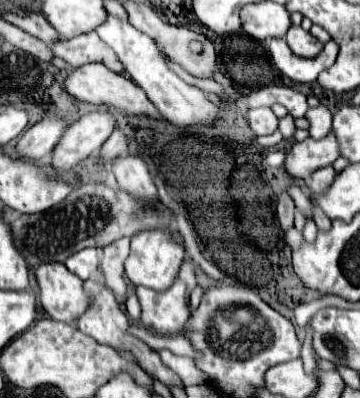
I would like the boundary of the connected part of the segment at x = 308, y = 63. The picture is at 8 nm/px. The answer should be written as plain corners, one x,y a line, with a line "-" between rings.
272,40
270,54
272,54
276,68
284,76
292,78
294,82
314,82
322,70
326,70
334,64
338,46
334,40
330,40
330,42
326,42
326,46
322,48
322,52
316,58
300,58
288,48
286,40

